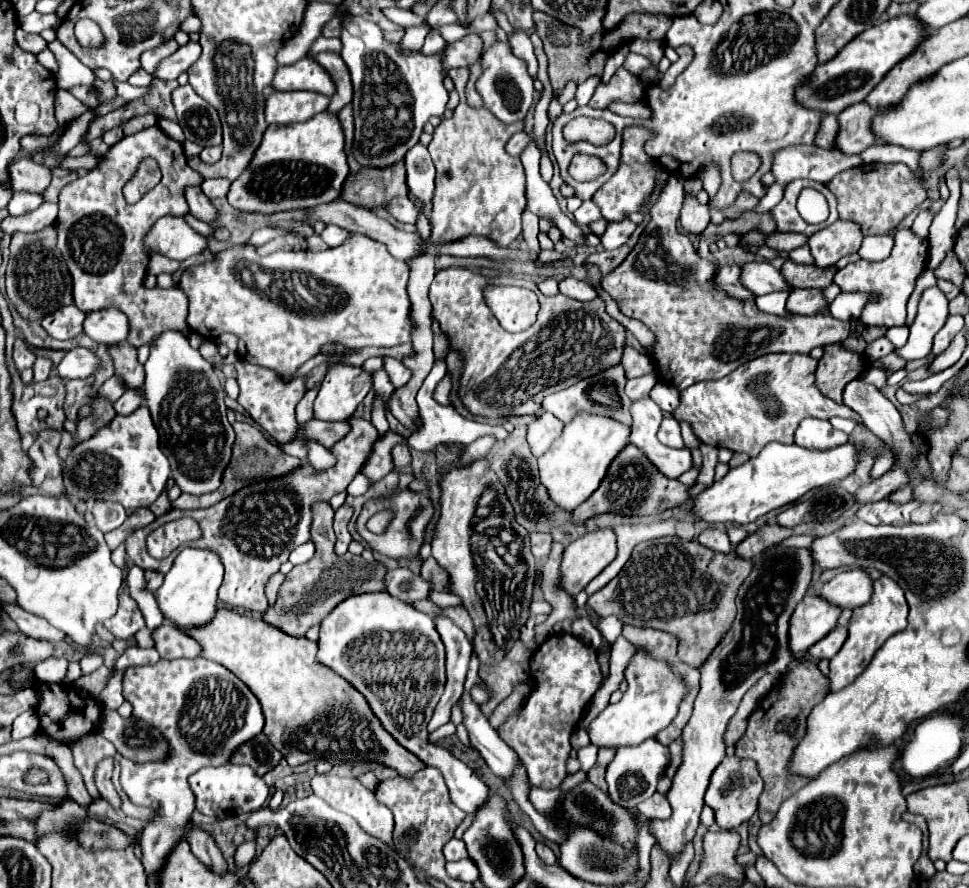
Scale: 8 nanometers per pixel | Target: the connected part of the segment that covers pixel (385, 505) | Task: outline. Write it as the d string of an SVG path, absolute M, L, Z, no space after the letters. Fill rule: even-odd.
M406 490L406 492L400 492L400 494L390 496L390 498L368 500L368 502L364 504L362 512L360 512L360 518L358 518L358 522L356 522L356 528L358 528L358 532L362 534L362 538L372 546L374 552L380 552L380 554L384 554L384 556L402 560L402 558L410 558L410 556L418 554L418 550L420 550L420 546L422 546L422 538L424 538L426 524L430 522L432 514L434 514L434 506L432 506L432 502L430 502L428 496L414 494L414 492ZM382 510L392 510L392 512L394 512L394 520L390 520L390 524L388 524L388 528L386 528L384 534L374 534L374 532L370 532L370 530L366 528L366 522L368 522L374 514L378 514L378 512L382 512Z

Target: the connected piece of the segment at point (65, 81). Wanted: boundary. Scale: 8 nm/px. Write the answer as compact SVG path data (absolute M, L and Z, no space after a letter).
M60 40L50 42L48 48L54 52L54 56L58 58L58 64L60 64L60 70L56 74L60 90L70 90L76 84L92 86L92 82L96 80L94 72L88 70L88 66L84 66L74 54L70 54L70 50L60 44Z

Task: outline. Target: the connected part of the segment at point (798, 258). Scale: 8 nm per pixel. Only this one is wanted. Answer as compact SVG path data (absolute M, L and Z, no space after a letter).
M806 244L806 246L800 246L800 248L796 248L796 250L792 250L792 252L788 254L788 258L794 260L794 262L800 262L800 264L812 264L812 262L814 262L808 244Z

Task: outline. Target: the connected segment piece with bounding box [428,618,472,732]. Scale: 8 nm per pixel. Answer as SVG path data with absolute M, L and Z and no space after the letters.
M436 618L436 630L442 636L442 642L446 646L446 686L444 694L434 710L434 716L430 720L428 730L434 732L442 724L450 722L452 706L460 700L460 694L464 690L466 670L468 670L468 656L470 656L470 644L466 634L448 618Z

